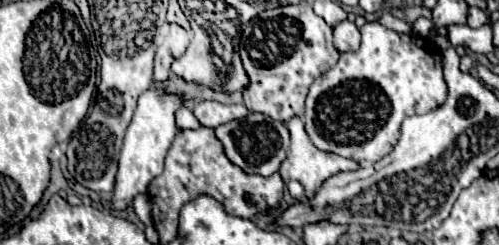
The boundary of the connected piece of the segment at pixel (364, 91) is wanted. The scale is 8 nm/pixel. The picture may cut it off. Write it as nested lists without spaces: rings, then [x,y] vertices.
[[[377,21],[365,23],[361,27],[361,35],[363,39],[359,51],[341,53],[339,63],[313,81],[307,95],[303,121],[305,131],[317,149],[337,153],[353,161],[379,161],[397,143],[399,127],[405,117],[429,113],[431,109],[443,105],[447,97],[447,85],[443,81],[441,49],[437,49],[437,45],[431,41],[413,33],[399,35]]]

